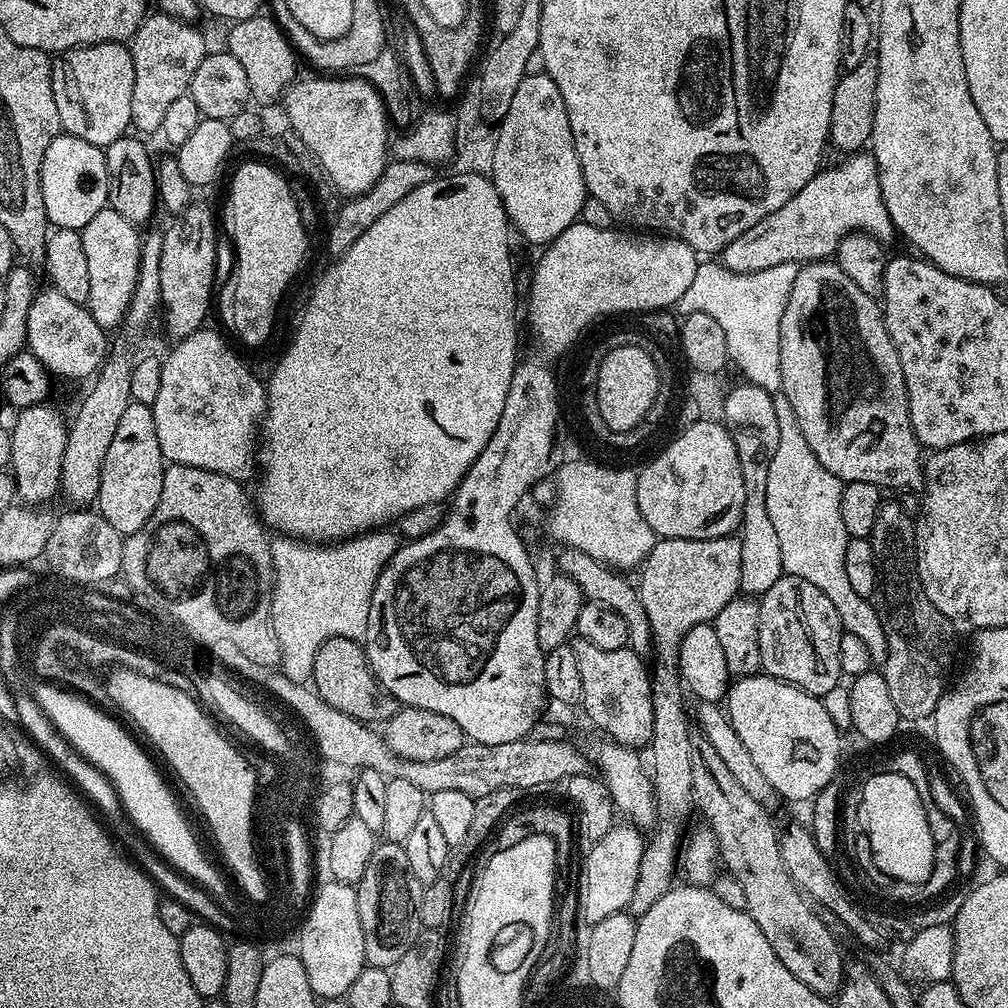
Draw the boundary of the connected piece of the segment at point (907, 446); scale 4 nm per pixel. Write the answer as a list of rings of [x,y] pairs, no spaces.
[[[808,262],[799,269],[797,277],[794,280],[793,289],[790,290],[789,301],[786,302],[785,313],[782,314],[781,320],[781,386],[779,391],[786,397],[790,398],[790,407],[794,410],[794,418],[798,418],[798,426],[802,430],[802,438],[806,438],[806,442],[810,442],[810,450],[814,450],[814,458],[818,458],[818,462],[822,462],[822,466],[826,466],[826,470],[830,470],[830,474],[834,474],[842,482],[870,482],[874,486],[878,486],[882,490],[888,488],[917,488],[917,490],[925,487],[924,482],[924,465],[925,461],[920,460],[920,452],[922,446],[918,442],[918,438],[914,434],[914,426],[910,422],[910,402],[906,394],[906,378],[902,378],[902,362],[898,358],[898,350],[894,346],[894,342],[890,338],[890,334],[884,325],[884,313],[881,305],[878,303],[877,297],[870,294],[862,294],[862,290],[858,290],[858,286],[854,286],[854,282],[850,282],[850,278],[846,278],[846,274],[842,274],[842,270],[834,262]]]

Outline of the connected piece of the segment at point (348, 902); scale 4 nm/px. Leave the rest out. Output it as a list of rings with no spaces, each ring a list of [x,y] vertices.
[[[327,882],[315,889],[306,915],[299,925],[300,949],[298,955],[306,966],[306,978],[310,978],[310,990],[320,1000],[338,1000],[347,997],[354,978],[362,974],[366,966],[362,922],[358,918],[356,890],[351,884]]]

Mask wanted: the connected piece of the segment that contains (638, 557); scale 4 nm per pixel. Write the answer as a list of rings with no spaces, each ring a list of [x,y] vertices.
[[[569,464],[562,477],[560,507],[547,517],[548,528],[561,545],[577,548],[617,570],[639,569],[656,545],[654,530],[638,510],[638,494],[627,472],[605,471],[592,464]]]

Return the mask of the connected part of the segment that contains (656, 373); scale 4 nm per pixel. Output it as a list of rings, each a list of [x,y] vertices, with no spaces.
[[[622,346],[611,349],[601,355],[601,368],[597,374],[597,404],[602,421],[610,430],[629,431],[638,426],[648,416],[658,396],[660,371],[658,366],[644,349],[638,346]]]

